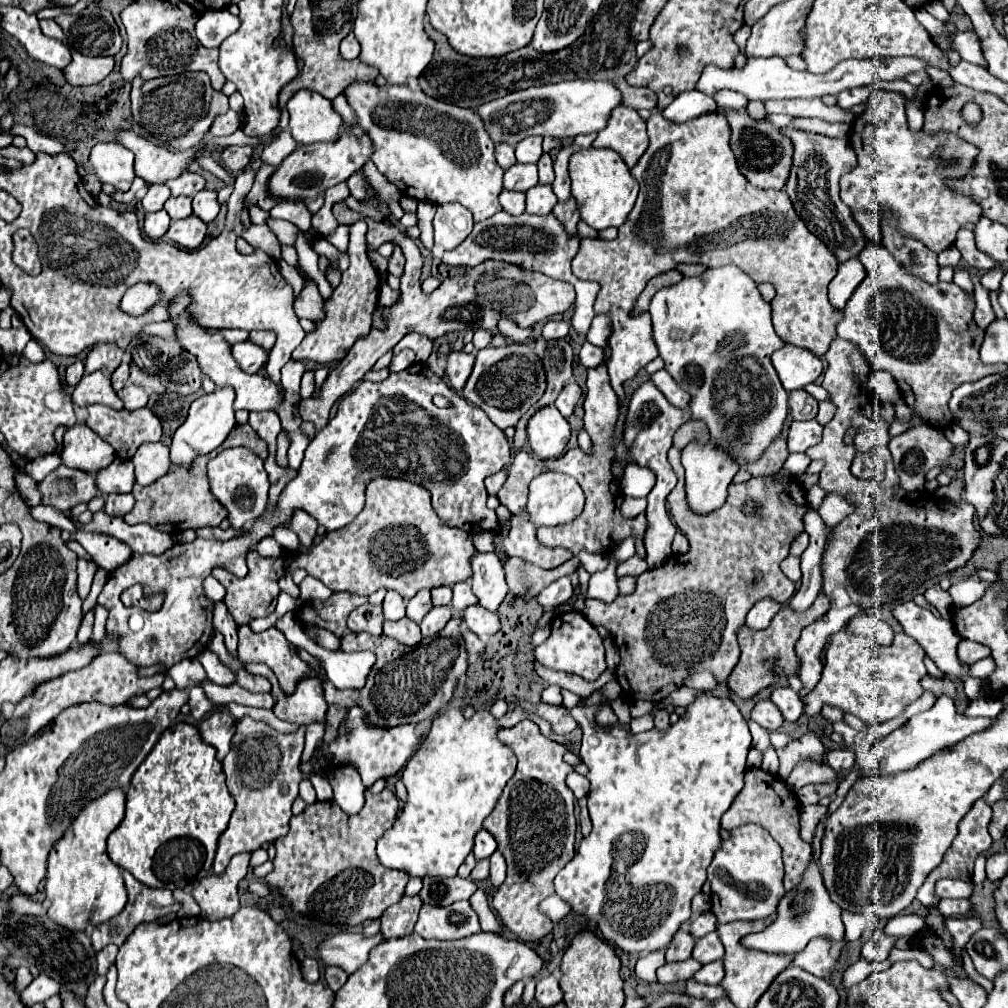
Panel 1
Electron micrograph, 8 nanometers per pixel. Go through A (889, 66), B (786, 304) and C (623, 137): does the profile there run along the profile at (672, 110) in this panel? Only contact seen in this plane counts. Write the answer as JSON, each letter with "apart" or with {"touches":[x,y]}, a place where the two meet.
{"A":{"touches":[704,92]},"B":{"touches":[687,120]},"C":"apart"}

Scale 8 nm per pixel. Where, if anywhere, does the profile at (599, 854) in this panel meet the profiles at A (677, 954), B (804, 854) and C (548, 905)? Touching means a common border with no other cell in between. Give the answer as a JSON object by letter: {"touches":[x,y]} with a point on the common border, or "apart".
{"A":{"touches":[672,937]},"B":{"touches":[733,800]},"C":{"touches":[565,901]}}

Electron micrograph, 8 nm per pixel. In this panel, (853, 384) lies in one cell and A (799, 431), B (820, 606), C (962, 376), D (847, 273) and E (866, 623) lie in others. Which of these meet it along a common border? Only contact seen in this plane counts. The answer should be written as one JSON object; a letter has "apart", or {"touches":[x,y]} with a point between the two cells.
{"A":{"touches":[817,442]},"B":{"touches":[807,626]},"C":{"touches":[858,350]},"D":"apart","E":{"touches":[854,617]}}

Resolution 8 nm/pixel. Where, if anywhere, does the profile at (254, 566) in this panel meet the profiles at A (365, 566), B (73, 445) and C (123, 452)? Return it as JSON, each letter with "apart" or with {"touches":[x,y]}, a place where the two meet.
{"A":{"touches":[285,563]},"B":"apart","C":"apart"}

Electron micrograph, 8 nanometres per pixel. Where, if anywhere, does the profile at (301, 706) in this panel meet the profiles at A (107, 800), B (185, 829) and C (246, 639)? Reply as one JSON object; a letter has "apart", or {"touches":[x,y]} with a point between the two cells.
{"A":"apart","B":"apart","C":{"touches":[276,677]}}

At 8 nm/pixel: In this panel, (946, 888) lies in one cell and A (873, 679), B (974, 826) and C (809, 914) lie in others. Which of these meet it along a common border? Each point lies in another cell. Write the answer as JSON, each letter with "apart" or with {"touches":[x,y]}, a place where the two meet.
{"A":"apart","B":{"touches":[948,878]},"C":"apart"}

